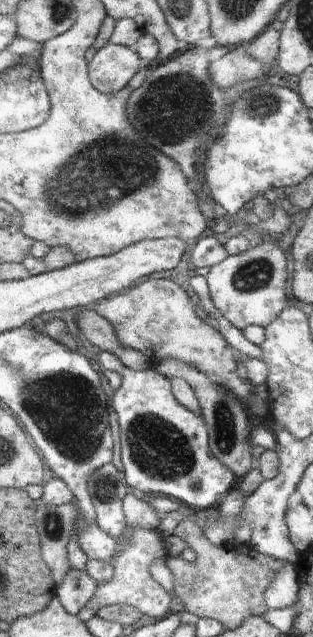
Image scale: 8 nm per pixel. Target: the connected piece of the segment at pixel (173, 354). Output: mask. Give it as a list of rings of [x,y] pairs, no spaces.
[[[151,279],[127,288],[125,293],[105,297],[94,304],[93,310],[115,328],[115,334],[123,346],[143,352],[153,364],[179,360],[191,368],[197,368],[197,372],[207,374],[211,382],[223,386],[237,400],[245,402],[253,388],[251,381],[241,380],[237,376],[235,358],[231,354],[230,344],[225,342],[226,338],[217,334],[217,330],[207,322],[203,322],[201,328],[201,318],[197,316],[195,303],[190,297],[181,284],[172,280]]]

